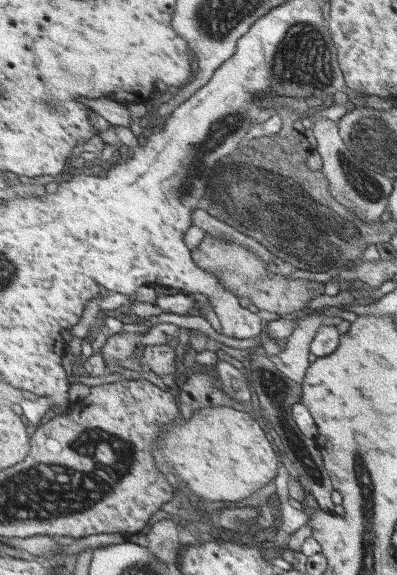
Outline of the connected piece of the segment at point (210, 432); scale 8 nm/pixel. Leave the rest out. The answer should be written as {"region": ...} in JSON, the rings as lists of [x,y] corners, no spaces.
{"region":[[[218,406],[194,411],[192,418],[188,420],[181,418],[179,422],[166,426],[166,431],[162,431],[160,436],[164,438],[162,446],[164,458],[174,466],[174,470],[182,476],[182,480],[188,482],[188,488],[201,500],[242,502],[246,498],[252,498],[254,492],[262,490],[278,476],[279,456],[266,434],[260,420],[250,413],[233,407]]]}

